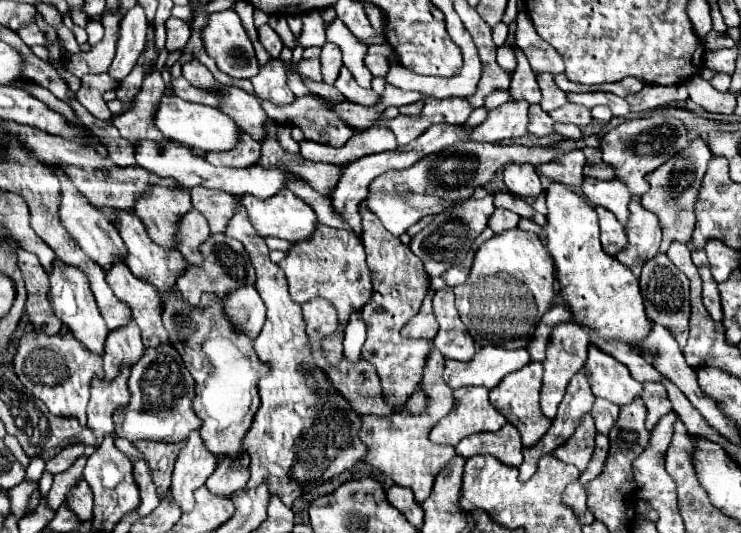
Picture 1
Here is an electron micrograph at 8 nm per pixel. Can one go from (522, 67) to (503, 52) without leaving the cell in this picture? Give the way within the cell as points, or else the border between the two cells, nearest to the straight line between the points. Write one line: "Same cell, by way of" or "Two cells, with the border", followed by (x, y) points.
Two cells, with the border (509, 43), (510, 49), (512, 49), (517, 59), (516, 68), (511, 73)

